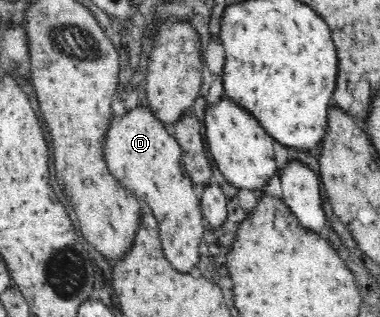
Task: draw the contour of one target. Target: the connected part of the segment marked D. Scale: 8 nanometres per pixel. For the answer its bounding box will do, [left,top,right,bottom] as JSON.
[106,104,204,272]

